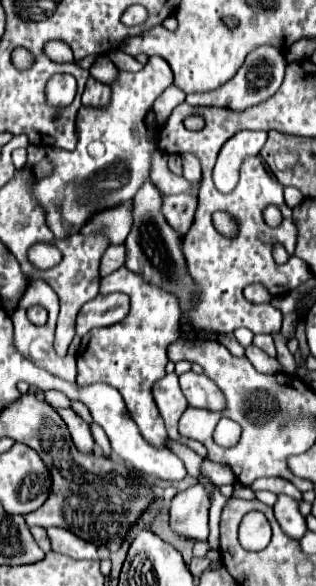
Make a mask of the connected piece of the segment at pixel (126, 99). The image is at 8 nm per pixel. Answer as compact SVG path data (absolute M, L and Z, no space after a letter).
M150 57L142 71L130 73L130 71L118 71L112 89L112 99L106 107L82 107L78 111L78 147L74 151L62 151L62 149L46 149L48 159L52 161L54 169L48 177L34 179L32 181L32 197L38 201L38 205L46 213L46 223L50 231L56 235L56 239L66 239L74 233L80 233L88 219L92 219L96 213L118 207L126 201L130 201L138 187L148 179L150 173L150 157L154 151L154 145L146 139L146 127L144 117L152 109L152 103L158 99L158 95L172 85L172 69L162 57Z

